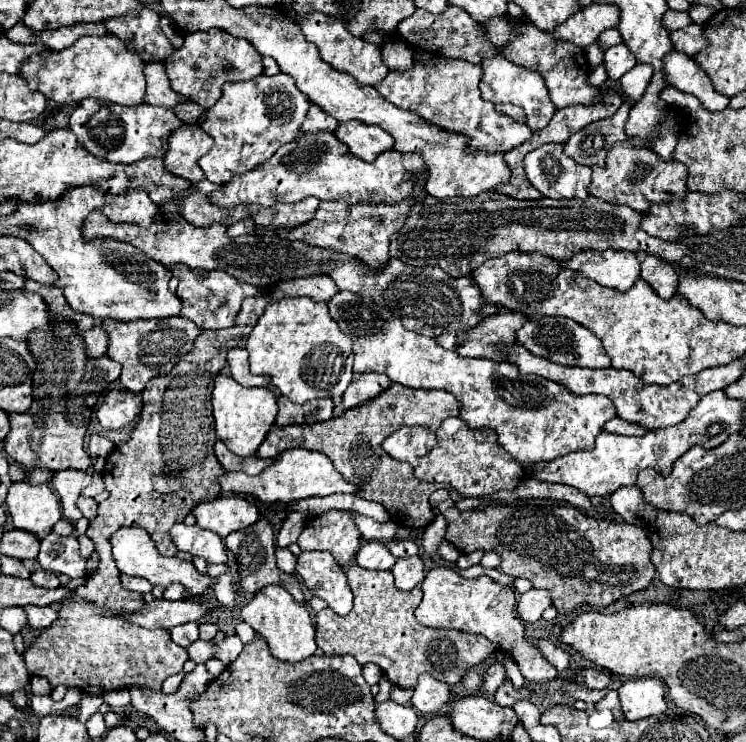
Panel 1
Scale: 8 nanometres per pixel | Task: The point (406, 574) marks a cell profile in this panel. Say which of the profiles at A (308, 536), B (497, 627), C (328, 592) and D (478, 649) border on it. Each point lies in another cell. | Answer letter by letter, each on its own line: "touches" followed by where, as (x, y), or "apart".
A: apart
B: touches (424, 577)
C: apart
D: touches (398, 588)

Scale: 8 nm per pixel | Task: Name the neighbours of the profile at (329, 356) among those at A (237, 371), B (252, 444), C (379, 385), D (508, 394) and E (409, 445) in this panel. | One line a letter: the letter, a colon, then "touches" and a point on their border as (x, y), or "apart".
A: touches (252, 372)
B: touches (274, 390)
C: touches (348, 384)
D: touches (344, 333)
E: apart

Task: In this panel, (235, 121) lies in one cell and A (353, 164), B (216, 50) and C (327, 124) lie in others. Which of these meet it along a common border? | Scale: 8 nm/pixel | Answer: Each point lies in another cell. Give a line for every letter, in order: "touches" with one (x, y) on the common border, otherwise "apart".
A: touches (264, 162)
B: touches (233, 81)
C: touches (305, 117)

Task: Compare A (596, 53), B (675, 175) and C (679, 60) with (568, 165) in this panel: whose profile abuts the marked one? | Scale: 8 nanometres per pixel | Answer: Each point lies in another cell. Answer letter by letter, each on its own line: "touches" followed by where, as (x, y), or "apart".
A: apart
B: touches (591, 181)
C: apart

